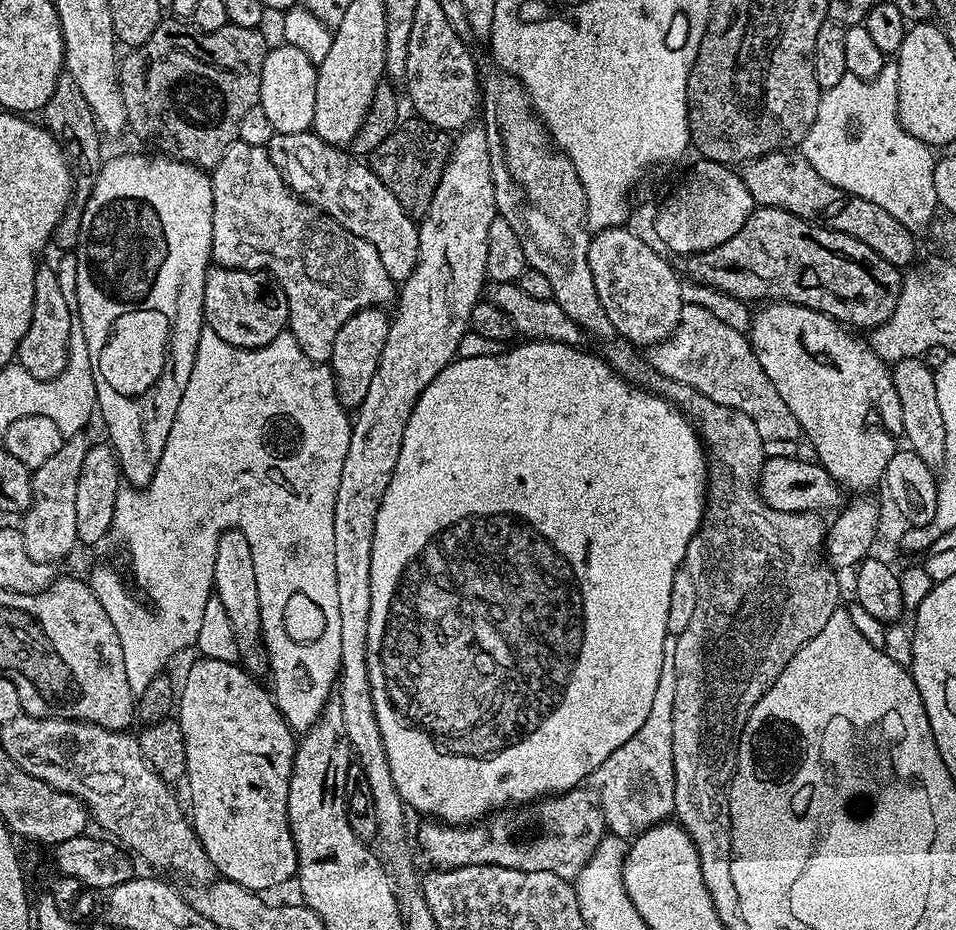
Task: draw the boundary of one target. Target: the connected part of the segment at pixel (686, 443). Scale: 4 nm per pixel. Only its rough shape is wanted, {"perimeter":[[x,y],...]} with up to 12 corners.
{"perimeter":[[603,355],[422,390],[370,550],[457,826],[650,714],[708,457]]}

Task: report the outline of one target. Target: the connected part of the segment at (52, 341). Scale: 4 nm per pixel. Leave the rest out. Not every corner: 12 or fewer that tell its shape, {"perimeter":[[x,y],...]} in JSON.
{"perimeter":[[37,267],[34,314],[15,359],[33,381],[66,370],[70,318],[51,267]]}

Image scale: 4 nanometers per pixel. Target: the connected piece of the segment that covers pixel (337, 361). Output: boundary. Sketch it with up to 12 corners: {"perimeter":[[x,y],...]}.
{"perimeter":[[358,310],[334,338],[330,367],[342,406],[370,390],[390,316]]}

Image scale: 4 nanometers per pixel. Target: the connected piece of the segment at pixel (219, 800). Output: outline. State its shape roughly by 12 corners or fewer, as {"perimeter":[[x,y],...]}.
{"perimeter":[[239,663],[178,692],[190,823],[223,879],[296,874],[297,737]]}

